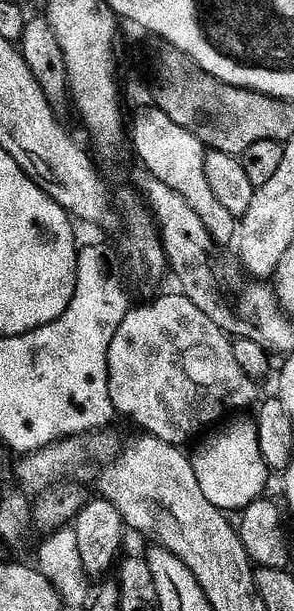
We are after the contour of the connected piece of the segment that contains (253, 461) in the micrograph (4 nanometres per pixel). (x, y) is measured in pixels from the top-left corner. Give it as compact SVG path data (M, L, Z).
M246 415L230 419L235 421L227 420L221 426L223 429L211 441L204 442L192 453L196 483L200 483L200 491L204 491L208 503L223 511L241 511L248 503L263 496L265 489L262 488L265 487L268 476L264 455L260 455L260 443L256 439L254 422L249 416L242 416Z

